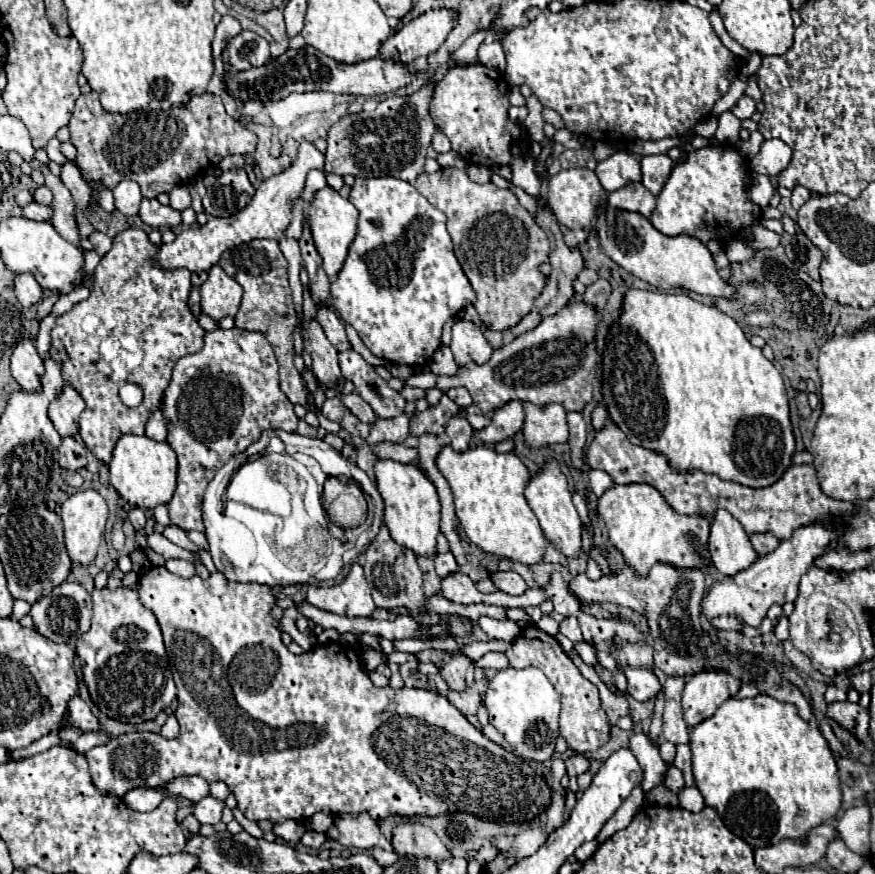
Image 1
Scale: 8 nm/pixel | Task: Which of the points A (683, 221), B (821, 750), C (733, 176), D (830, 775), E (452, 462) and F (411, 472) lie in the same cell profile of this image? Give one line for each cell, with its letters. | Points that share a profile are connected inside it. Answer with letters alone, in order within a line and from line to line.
A C
B D
E
F

